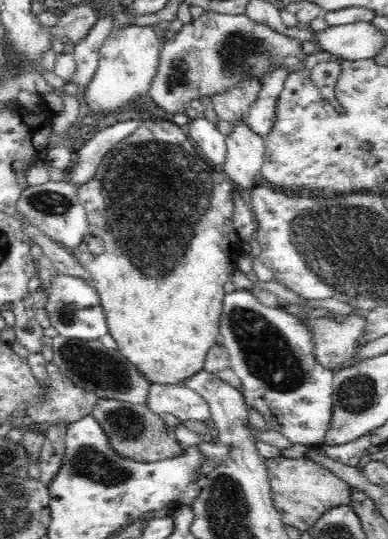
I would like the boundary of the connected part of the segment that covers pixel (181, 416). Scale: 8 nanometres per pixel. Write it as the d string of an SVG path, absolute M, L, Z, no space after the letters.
M150 383L146 405L146 408L159 416L173 415L181 422L198 420L211 424L211 412L206 400L184 384Z

